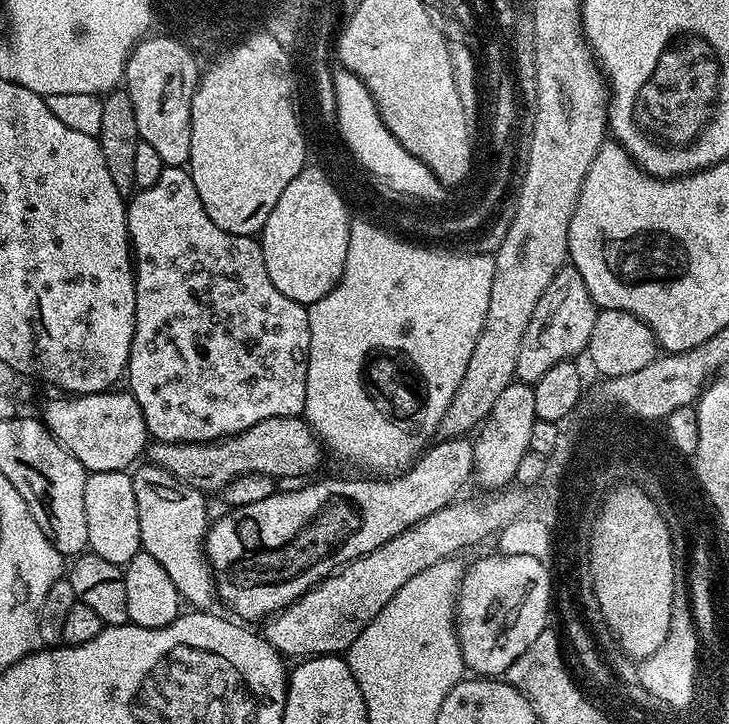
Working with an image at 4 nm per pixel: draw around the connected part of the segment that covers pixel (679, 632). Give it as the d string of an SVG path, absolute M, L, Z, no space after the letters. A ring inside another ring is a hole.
M680 591L672 599L670 614L672 631L668 632L664 645L653 656L641 661L638 675L641 684L661 705L669 708L684 708L696 696L696 680L698 684L698 655L700 636L697 635L695 622L692 620L692 610L689 604L684 604L684 596ZM697 672L697 678L696 678Z

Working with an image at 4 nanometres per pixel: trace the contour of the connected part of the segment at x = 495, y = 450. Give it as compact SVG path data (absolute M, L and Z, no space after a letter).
M513 382L506 386L506 390L502 390L502 395L494 402L494 410L490 410L472 440L475 483L480 483L484 488L492 488L484 490L502 490L506 484L511 485L515 481L518 462L522 462L528 453L530 429L536 420L533 385Z

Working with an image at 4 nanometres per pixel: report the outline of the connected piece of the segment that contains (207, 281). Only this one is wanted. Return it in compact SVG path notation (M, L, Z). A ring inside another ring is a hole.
M165 166L162 174L158 174L158 182L154 182L154 186L149 188L139 189L127 201L126 207L128 209L128 238L134 257L134 271L136 274L136 329L134 330L134 338L130 346L130 358L128 359L126 369L126 388L127 391L131 392L142 410L142 418L148 427L149 437L153 441L166 444L204 444L207 440L220 440L224 436L238 434L250 426L254 426L254 422L262 422L262 418L300 416L306 406L306 370L308 369L308 355L310 354L310 318L308 317L308 308L305 305L294 302L290 298L286 298L286 294L282 294L282 290L278 290L278 286L274 286L274 282L270 282L270 274L266 270L266 258L259 239L250 236L235 236L218 226L214 226L214 222L210 222L210 214L206 214L206 210L198 198L198 186L194 186L192 173L188 171L187 167L170 168Z

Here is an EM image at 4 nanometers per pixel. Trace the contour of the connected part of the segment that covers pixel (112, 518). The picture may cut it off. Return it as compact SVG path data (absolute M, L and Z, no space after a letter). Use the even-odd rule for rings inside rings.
M127 471L93 472L86 478L86 530L88 548L106 562L128 564L141 552L138 530L138 502L134 502L134 482Z

